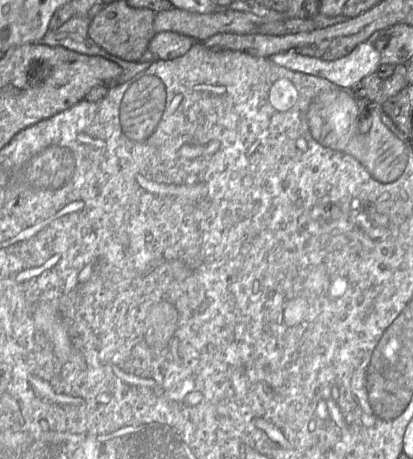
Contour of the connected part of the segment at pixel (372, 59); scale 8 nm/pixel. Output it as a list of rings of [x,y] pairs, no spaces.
[[[369,42],[359,44],[350,54],[334,61],[294,52],[277,53],[271,59],[279,66],[325,78],[345,88],[352,88],[362,78],[376,72],[381,64],[379,52]]]

